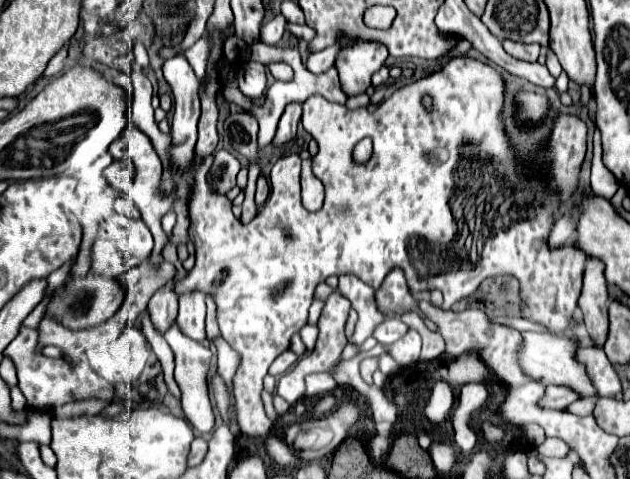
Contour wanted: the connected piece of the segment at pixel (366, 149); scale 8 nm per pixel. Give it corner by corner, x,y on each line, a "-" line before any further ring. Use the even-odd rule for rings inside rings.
369,137
362,139
353,150
353,159
357,163
366,163
372,155
373,144

